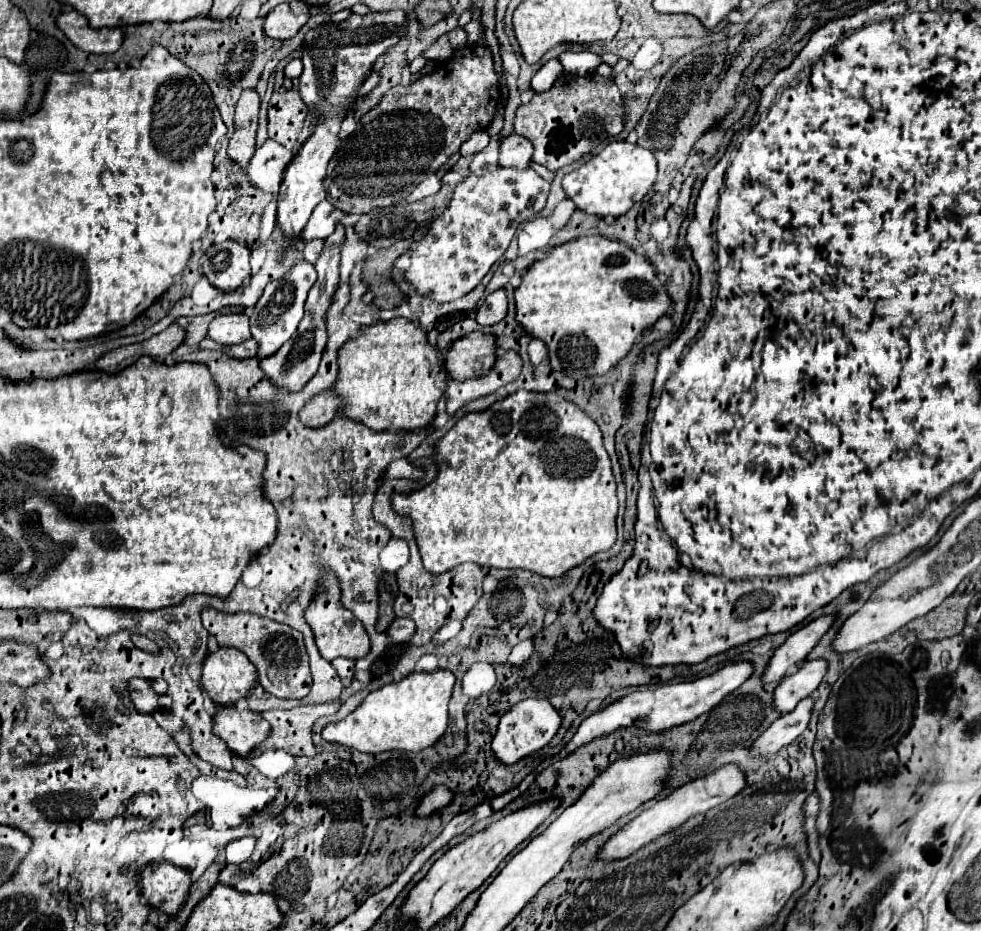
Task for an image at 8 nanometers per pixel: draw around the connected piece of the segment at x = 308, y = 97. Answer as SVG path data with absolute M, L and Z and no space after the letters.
M390 10L390 12L370 12L366 16L352 14L344 22L336 22L336 24L324 22L306 32L302 42L304 72L300 76L298 90L308 112L318 118L318 124L314 126L306 142L298 148L298 152L286 166L278 192L276 224L292 242L296 242L298 234L304 230L312 210L322 200L326 200L322 178L326 178L326 166L330 164L330 158L334 158L338 146L342 144L340 124L354 110L356 98L364 94L362 86L366 78L370 78L370 74L376 70L378 60L402 38L406 38L406 24L408 24L406 12Z

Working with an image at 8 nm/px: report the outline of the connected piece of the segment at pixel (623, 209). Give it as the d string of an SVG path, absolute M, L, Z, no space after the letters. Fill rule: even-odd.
M612 142L596 158L566 174L562 186L568 198L578 206L578 210L594 214L598 218L618 218L626 214L636 202L642 202L644 196L648 196L650 188L656 182L656 172L656 158L650 150L628 142Z

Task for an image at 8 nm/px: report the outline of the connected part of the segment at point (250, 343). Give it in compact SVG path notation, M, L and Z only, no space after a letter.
M246 340L238 346L232 346L228 354L232 358L256 358L256 352L258 352L258 346L254 344L254 340Z

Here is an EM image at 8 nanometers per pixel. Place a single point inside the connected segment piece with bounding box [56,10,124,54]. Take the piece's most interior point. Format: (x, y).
(104, 40)

